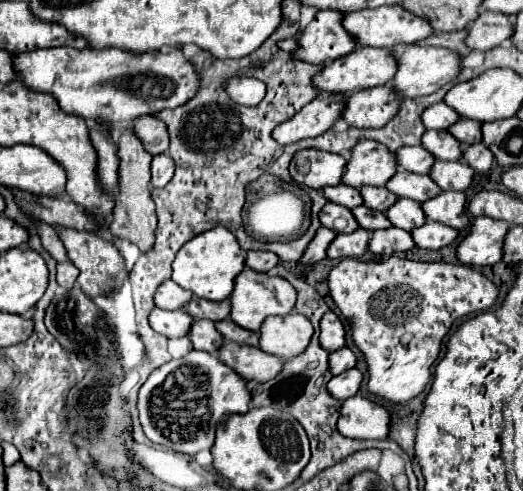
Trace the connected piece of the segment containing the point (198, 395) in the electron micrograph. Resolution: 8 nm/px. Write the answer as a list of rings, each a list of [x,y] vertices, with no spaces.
[[[191,350],[187,356],[153,370],[137,396],[139,422],[145,436],[159,446],[189,456],[199,450],[209,450],[217,426],[231,414],[245,414],[249,404],[251,392],[247,390],[247,382],[219,362],[217,356],[203,350]]]

